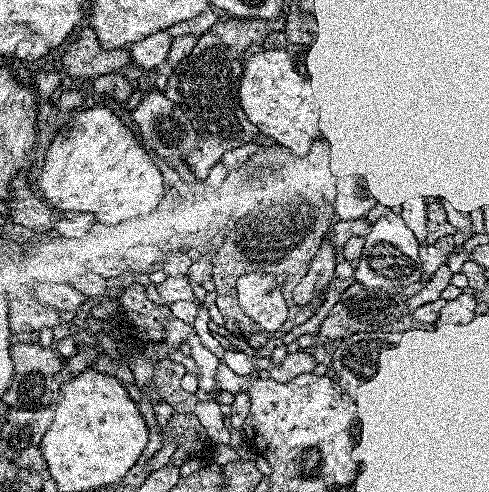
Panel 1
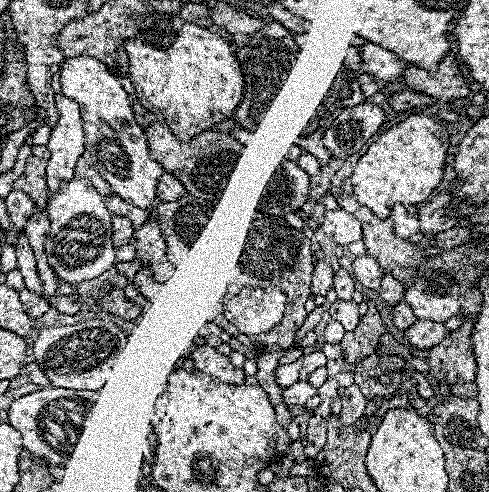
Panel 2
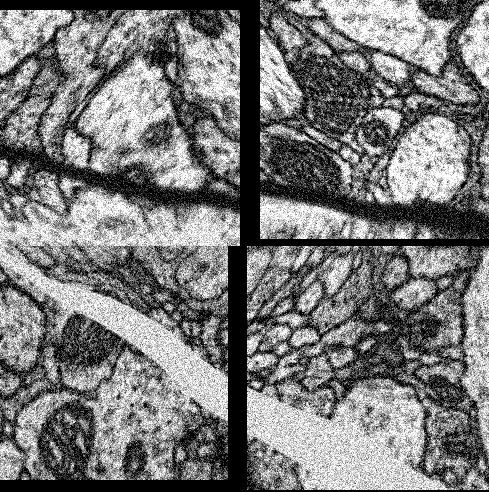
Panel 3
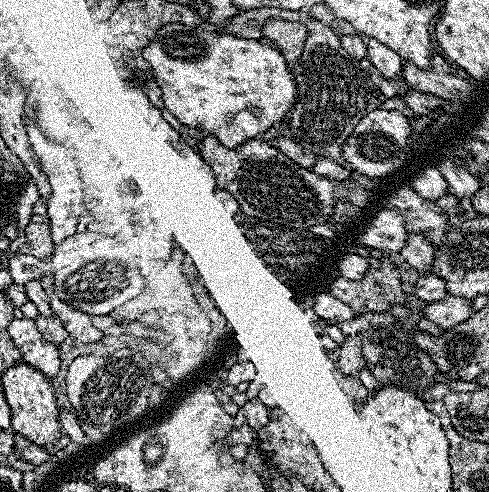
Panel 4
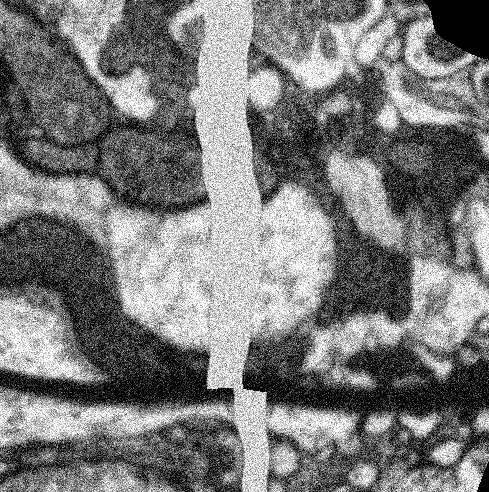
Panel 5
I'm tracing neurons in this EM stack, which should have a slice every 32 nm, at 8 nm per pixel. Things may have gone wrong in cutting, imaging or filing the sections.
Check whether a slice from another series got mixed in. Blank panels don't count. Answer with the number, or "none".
5

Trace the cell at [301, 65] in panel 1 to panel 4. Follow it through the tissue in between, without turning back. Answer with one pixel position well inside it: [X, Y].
[225, 86]

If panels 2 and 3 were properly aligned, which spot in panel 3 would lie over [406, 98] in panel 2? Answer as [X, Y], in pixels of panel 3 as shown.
[420, 100]

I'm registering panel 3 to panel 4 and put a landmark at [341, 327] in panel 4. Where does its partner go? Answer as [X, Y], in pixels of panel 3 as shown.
[310, 353]

